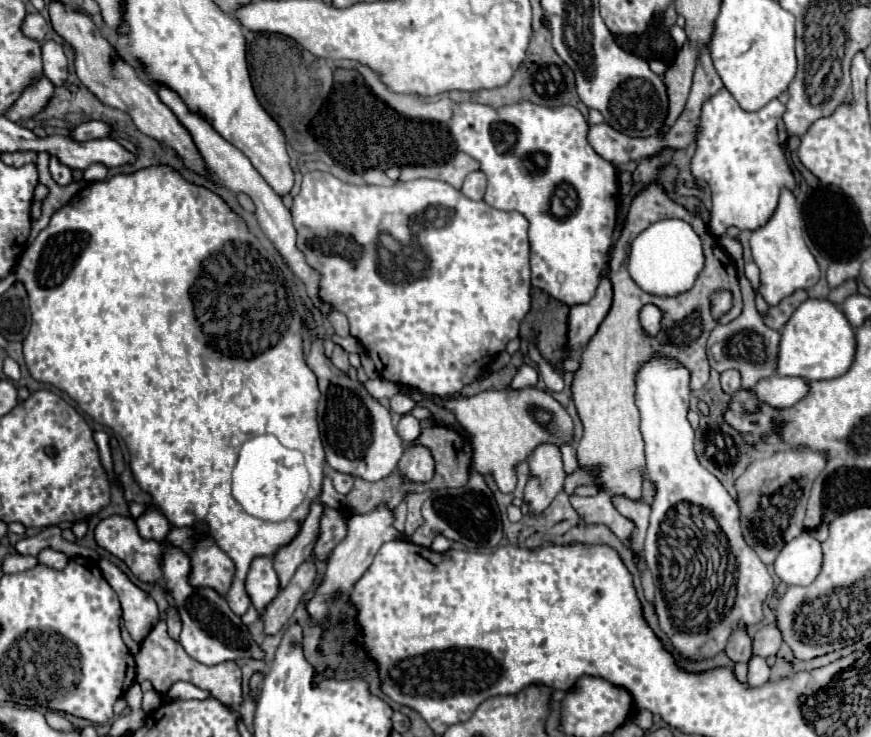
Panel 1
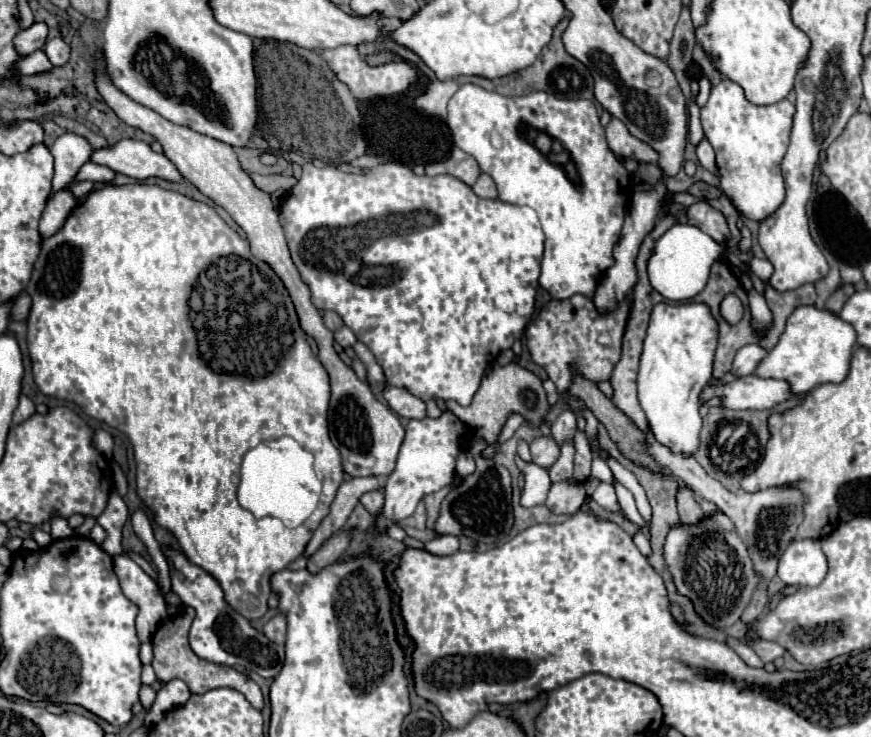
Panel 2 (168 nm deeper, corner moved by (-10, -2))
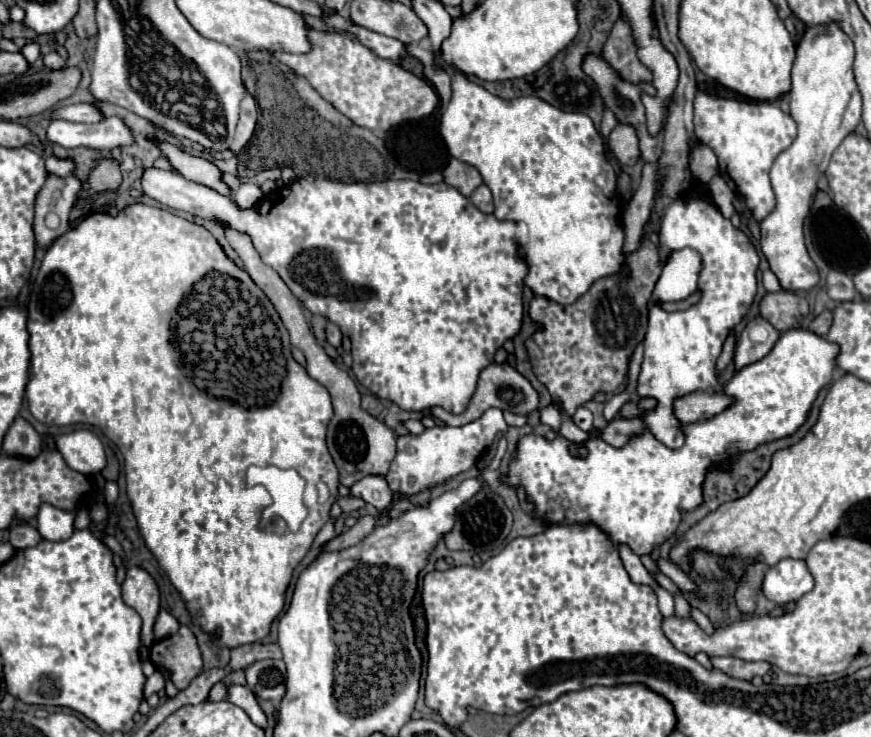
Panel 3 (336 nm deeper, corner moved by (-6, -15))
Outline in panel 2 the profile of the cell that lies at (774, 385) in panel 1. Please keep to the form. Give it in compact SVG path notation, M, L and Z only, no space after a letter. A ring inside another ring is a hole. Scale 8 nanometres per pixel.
M745 376L745 378L735 378L733 382L715 382L707 384L701 394L699 402L705 404L713 396L721 400L723 408L733 408L733 410L769 410L779 402L785 402L793 398L789 384L785 380L765 380L757 376Z

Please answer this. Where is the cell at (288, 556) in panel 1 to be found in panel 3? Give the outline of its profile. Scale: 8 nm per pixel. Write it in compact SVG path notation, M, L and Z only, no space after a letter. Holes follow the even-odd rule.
M369 475L357 481L351 487L351 497L361 497L365 503L373 505L377 511L383 511L385 507L389 507L393 499L385 477L379 477L379 475Z

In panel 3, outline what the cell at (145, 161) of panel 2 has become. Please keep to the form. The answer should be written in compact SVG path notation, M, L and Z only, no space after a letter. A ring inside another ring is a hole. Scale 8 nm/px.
M149 167L149 169L145 169L143 171L143 177L141 177L141 189L143 189L143 193L147 195L147 197L151 197L151 199L155 199L155 201L159 201L159 203L163 203L163 205L169 205L171 209L181 209L181 211L189 211L189 213L193 213L193 215L199 215L199 217L203 217L203 219L211 219L211 221L215 221L215 223L219 223L219 219L221 221L225 221L229 227L233 227L233 229L237 229L237 231L245 231L247 235L251 235L251 239L253 239L253 245L255 245L255 249L259 251L259 255L261 255L261 259L265 261L265 263L269 263L279 275L281 275L281 279L287 283L287 287L293 291L293 295L305 305L305 309L309 309L313 315L323 315L325 319L329 319L331 323L335 323L339 329L341 329L341 333L345 335L345 337L349 337L351 339L351 353L353 353L353 373L355 373L355 377L357 377L357 381L363 385L363 387L367 387L373 395L377 395L377 397L381 397L381 399L387 399L387 401L393 401L393 403L397 403L401 409L405 409L405 411L429 411L431 407L443 407L445 411L449 411L449 413L455 413L455 415L459 415L459 413L463 413L465 409L467 409L467 403L471 401L471 395L475 393L475 385L477 385L477 377L479 377L479 373L487 367L487 365L491 365L493 363L493 357L495 357L495 353L503 347L503 343L505 341L509 341L509 339L513 339L517 333L519 333L519 329L521 329L521 321L523 321L523 299L521 299L521 295L523 295L523 279L525 279L525 275L527 275L527 271L529 271L529 265L527 265L527 261L525 261L525 257L521 257L519 255L519 249L521 247L525 247L527 243L529 243L529 239L527 239L527 225L521 221L501 221L501 219L497 219L495 215L487 215L487 213L481 213L467 197L463 197L455 187L451 187L451 185L447 185L447 183L437 183L437 185L421 185L421 183L417 183L417 181L411 181L411 179L385 179L385 181L373 181L373 183L361 183L361 181L357 181L357 183L341 183L341 181L331 181L331 179L315 179L315 181L307 181L307 179L297 179L297 181L293 181L291 185L285 185L285 187L281 187L281 189L277 189L277 191L273 191L269 197L265 195L265 199L263 199L263 203L259 201L255 207L251 207L251 209L237 209L235 207L235 203L233 203L233 199L231 197L223 197L223 195L219 195L217 191L213 191L213 189L209 189L209 187L203 187L203 185L197 185L197 183L191 183L191 181L187 181L183 175L179 175L179 173L173 173L173 171L161 171L161 169L155 169L155 167Z

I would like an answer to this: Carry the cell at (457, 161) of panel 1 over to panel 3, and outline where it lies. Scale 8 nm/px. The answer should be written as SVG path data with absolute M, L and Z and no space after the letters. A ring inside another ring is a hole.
M459 159L449 161L449 165L443 171L443 181L461 191L465 197L469 197L483 183L479 171L467 163L461 163Z

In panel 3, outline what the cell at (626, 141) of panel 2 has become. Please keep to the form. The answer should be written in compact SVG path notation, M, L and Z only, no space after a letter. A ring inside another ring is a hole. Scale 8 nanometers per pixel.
M617 125L609 135L609 149L623 165L635 165L639 161L639 145L633 127Z

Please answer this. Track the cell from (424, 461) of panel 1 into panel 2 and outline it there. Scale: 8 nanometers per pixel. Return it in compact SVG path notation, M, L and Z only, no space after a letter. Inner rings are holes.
M449 410L443 412L439 418L421 418L409 420L405 426L405 440L399 450L397 466L385 480L385 504L383 514L377 518L377 528L385 530L385 526L395 524L413 514L419 500L431 492L441 490L443 486L453 484L455 480L455 462L459 452L463 450L461 442L465 434L469 434L469 426L465 426L455 414Z

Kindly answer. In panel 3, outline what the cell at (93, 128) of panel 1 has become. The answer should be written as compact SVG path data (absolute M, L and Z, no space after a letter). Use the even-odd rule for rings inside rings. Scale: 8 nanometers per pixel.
M51 155L47 159L47 171L51 175L57 175L57 177L67 177L67 175L71 175L75 171L75 161L71 157L63 157L61 159L61 157Z

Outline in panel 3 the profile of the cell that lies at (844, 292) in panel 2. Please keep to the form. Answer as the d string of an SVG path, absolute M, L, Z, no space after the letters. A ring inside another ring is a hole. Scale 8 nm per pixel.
M825 309L821 315L817 315L817 317L811 321L809 329L811 329L813 333L817 333L817 335L825 337L825 335L827 335L827 331L829 331L829 325L831 325L831 321L833 321L833 313L831 313L829 309Z

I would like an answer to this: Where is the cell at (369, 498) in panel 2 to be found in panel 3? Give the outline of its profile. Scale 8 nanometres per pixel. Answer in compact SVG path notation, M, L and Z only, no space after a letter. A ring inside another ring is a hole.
M339 497L339 505L343 509L343 513L353 513L365 507L363 499L355 499L355 497Z

